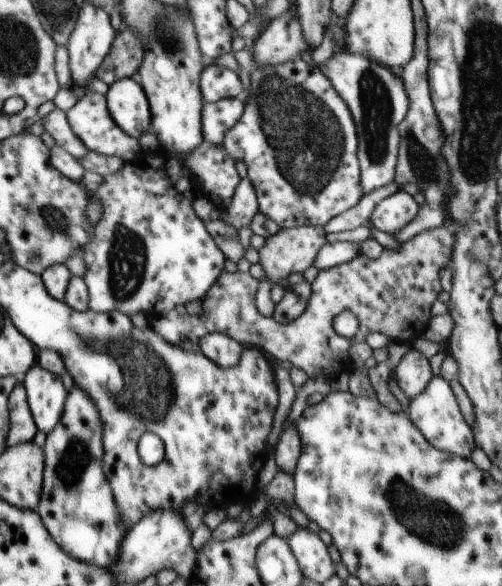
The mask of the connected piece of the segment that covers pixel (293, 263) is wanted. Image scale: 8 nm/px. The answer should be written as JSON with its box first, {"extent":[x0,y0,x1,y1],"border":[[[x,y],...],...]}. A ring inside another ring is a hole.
{"extent":[259,225,326,285],"border":[[[304,225],[289,229],[279,229],[276,234],[265,240],[264,246],[259,250],[259,263],[264,269],[266,279],[272,285],[279,285],[282,279],[288,278],[291,274],[303,274],[314,264],[316,255],[326,243],[326,232],[323,226]]]}

